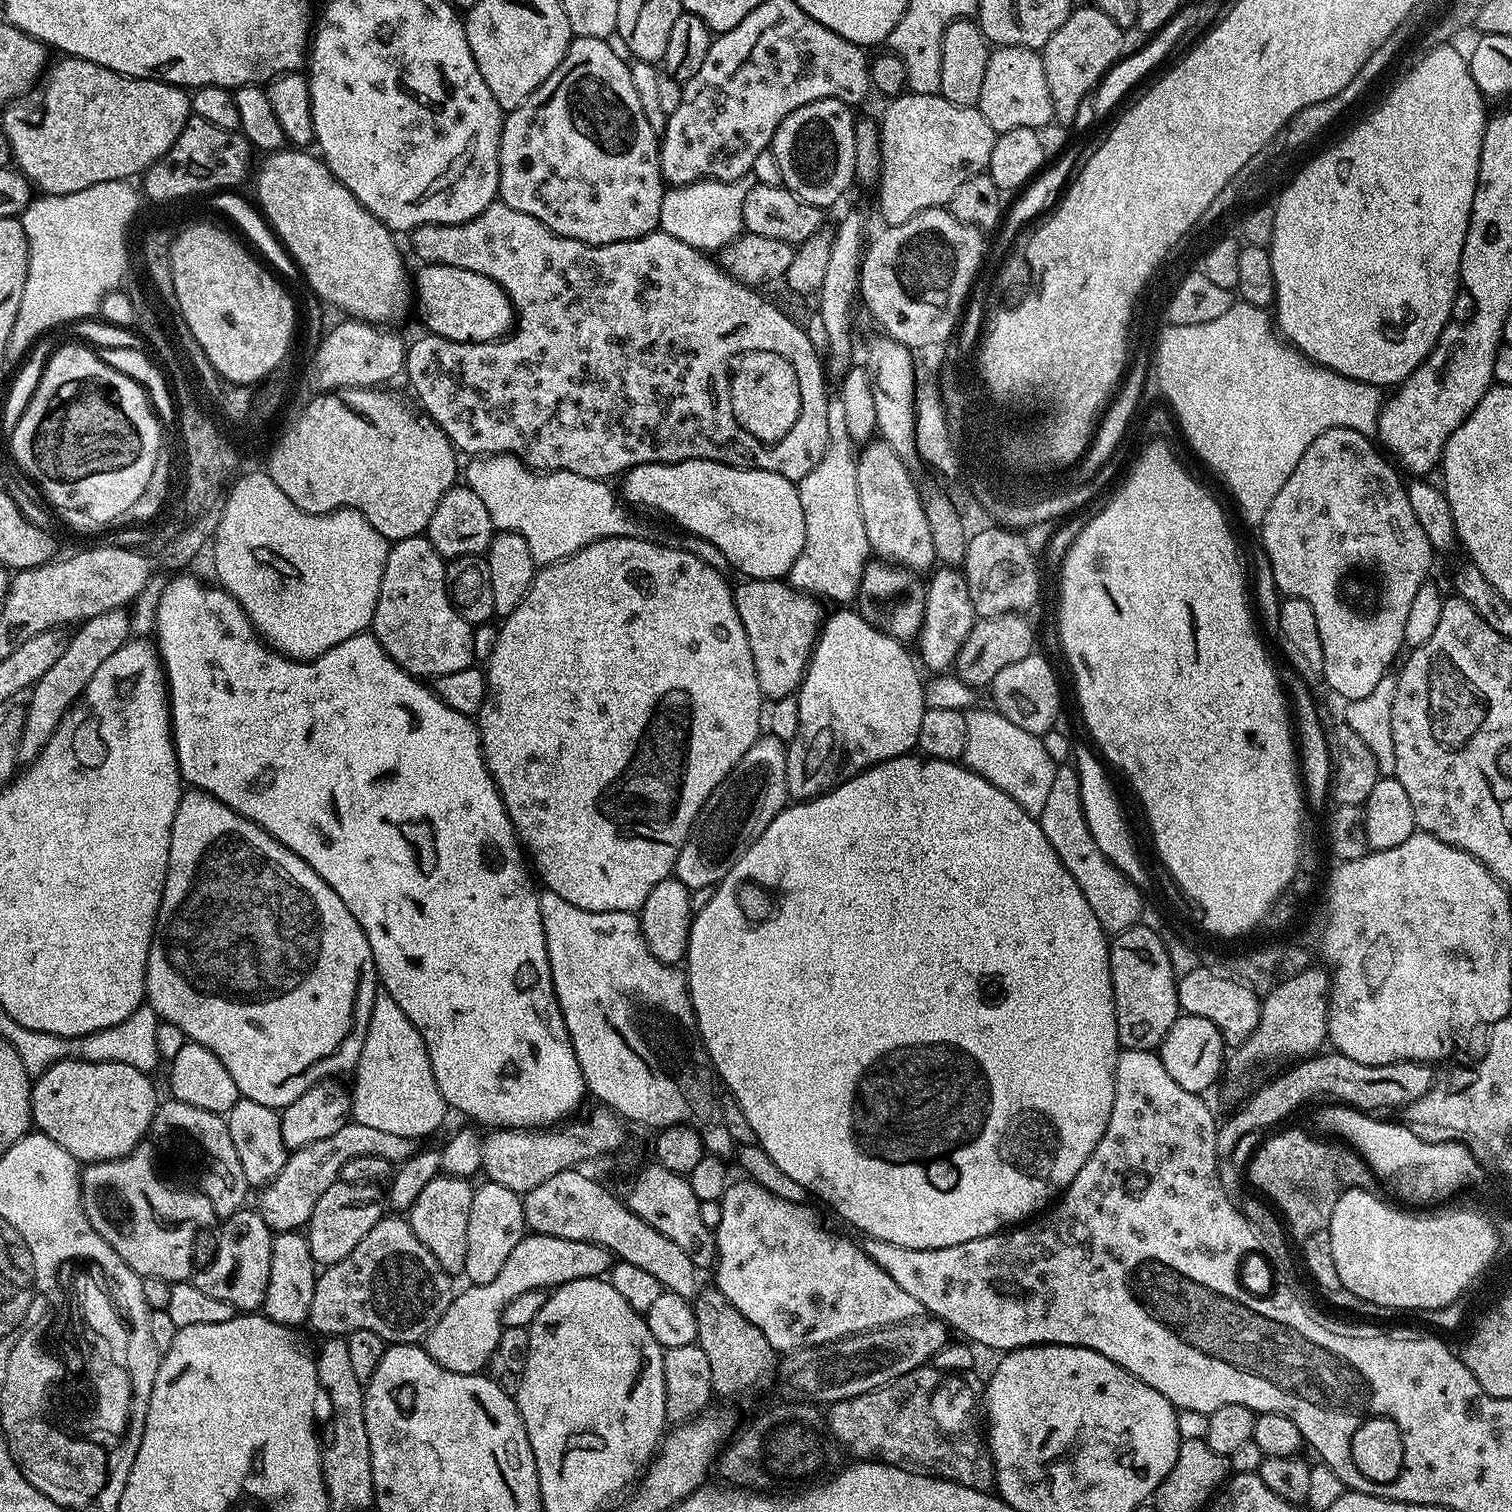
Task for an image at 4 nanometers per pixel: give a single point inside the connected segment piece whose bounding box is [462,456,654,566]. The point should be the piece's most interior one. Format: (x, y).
(559, 513)

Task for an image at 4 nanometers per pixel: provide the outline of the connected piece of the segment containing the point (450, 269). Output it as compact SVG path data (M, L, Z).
M424 264L421 272L414 276L414 296L420 300L420 316L429 333L441 336L444 340L481 344L491 340L499 340L513 331L516 322L516 309L513 308L506 290L498 286L486 274L478 274L474 270L462 270L462 266L449 264Z

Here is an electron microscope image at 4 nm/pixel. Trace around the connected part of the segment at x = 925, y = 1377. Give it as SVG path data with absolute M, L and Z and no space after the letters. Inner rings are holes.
M931 1366L915 1368L906 1374L902 1374L898 1378L894 1378L890 1382L886 1382L882 1386L878 1386L869 1392L863 1392L857 1396L851 1396L845 1400L837 1400L831 1405L832 1409L827 1409L826 1419L828 1421L828 1430L833 1441L836 1440L844 1448L849 1448L853 1452L853 1457L860 1460L877 1460L879 1464L889 1464L895 1468L901 1468L907 1472L914 1474L922 1474L923 1476L937 1476L940 1480L953 1480L962 1486L970 1486L974 1492L987 1492L993 1487L996 1479L996 1471L992 1465L992 1451L988 1449L988 1441L986 1439L986 1428L982 1423L982 1401L984 1399L984 1389L986 1387L983 1379L979 1380L975 1376L975 1371L966 1372L943 1372Z

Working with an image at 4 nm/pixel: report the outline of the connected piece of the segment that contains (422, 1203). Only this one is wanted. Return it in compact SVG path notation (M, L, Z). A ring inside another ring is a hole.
M441 1174L422 1186L422 1192L418 1194L414 1206L406 1213L408 1225L414 1230L414 1234L418 1234L418 1242L422 1242L422 1246L426 1246L430 1254L438 1258L438 1266L442 1266L442 1270L449 1274L463 1273L466 1266L466 1222L473 1191L471 1179Z

